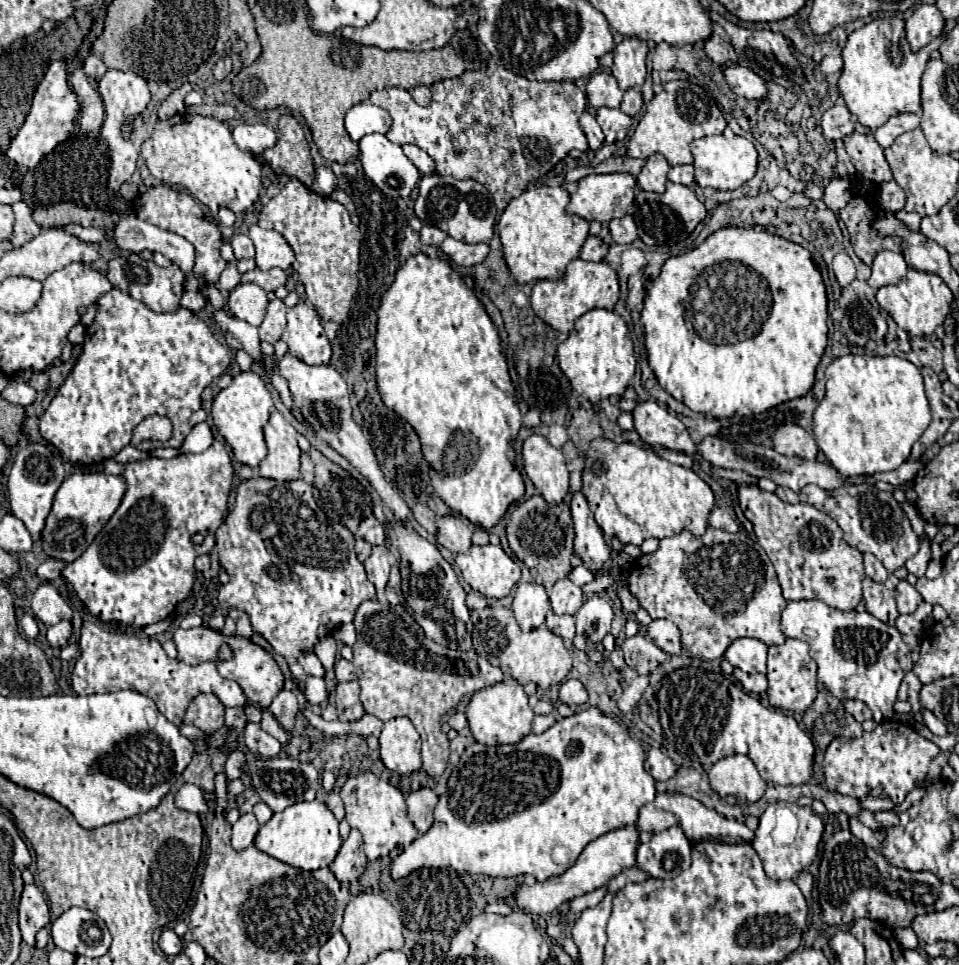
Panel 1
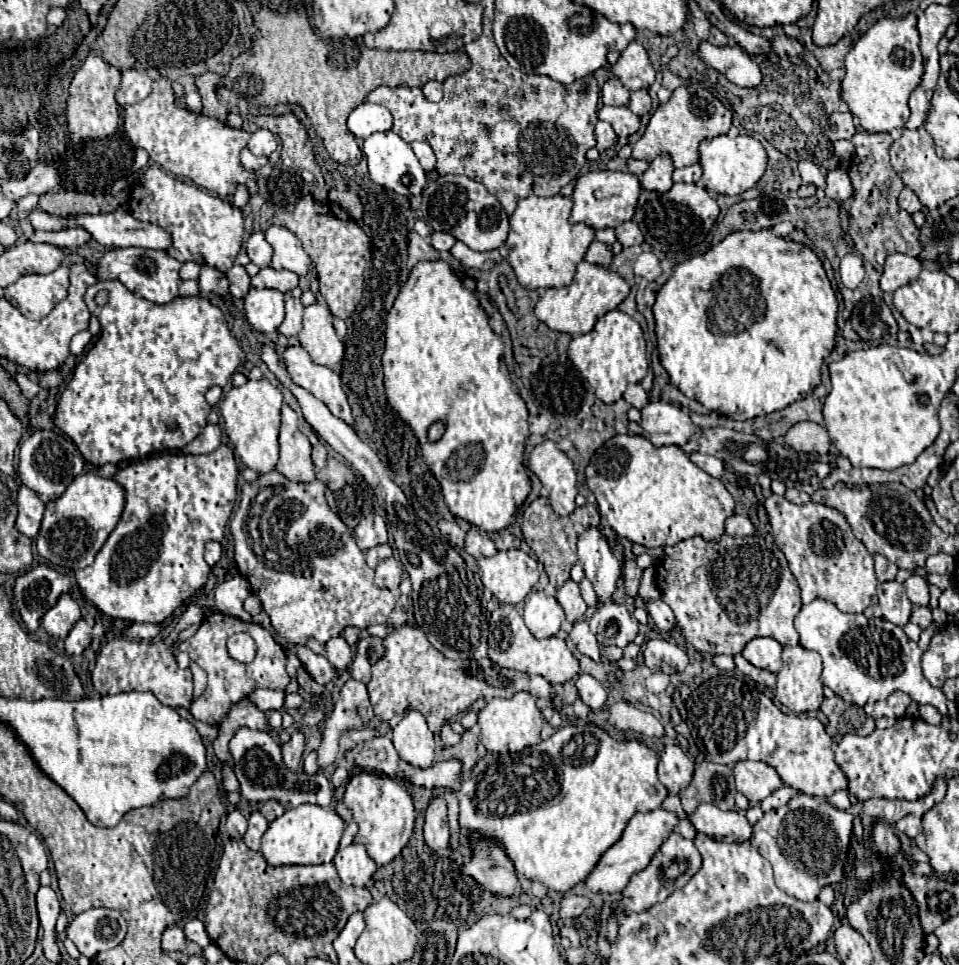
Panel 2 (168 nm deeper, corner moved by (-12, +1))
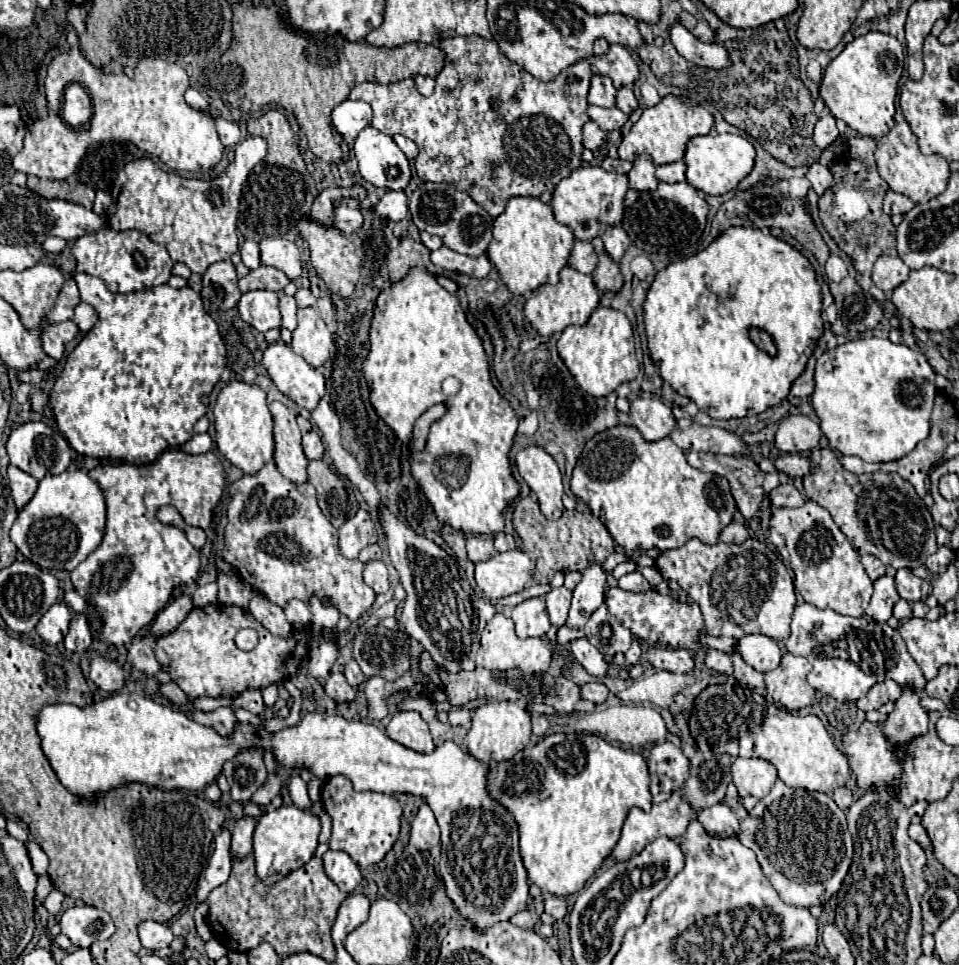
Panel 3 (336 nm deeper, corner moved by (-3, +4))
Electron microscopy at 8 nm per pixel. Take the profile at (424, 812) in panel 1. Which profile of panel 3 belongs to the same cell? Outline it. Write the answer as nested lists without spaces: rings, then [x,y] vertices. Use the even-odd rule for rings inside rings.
[[[427,803],[419,807],[419,813],[415,815],[411,823],[411,839],[409,843],[417,847],[419,851],[429,851],[431,847],[439,845],[439,825],[435,821],[435,815]]]

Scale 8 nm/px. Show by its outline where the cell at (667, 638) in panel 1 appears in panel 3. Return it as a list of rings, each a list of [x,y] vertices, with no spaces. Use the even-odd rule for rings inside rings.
[[[629,573],[629,575],[623,575],[619,579],[619,587],[623,591],[629,591],[629,593],[647,593],[651,591],[651,585],[647,583],[647,579],[641,575],[641,573]]]

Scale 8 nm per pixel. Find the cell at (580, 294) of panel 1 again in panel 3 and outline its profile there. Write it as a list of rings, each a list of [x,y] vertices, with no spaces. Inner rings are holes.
[[[567,265],[561,269],[561,281],[557,285],[541,285],[531,293],[531,297],[525,303],[525,317],[539,331],[539,335],[549,337],[553,333],[561,333],[571,323],[585,325],[589,315],[597,309],[599,299],[601,291],[595,287],[593,277],[579,273]]]

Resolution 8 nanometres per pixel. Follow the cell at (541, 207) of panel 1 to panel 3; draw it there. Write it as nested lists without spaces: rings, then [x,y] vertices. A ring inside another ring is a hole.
[[[515,197],[507,201],[505,211],[495,219],[487,257],[507,289],[515,295],[525,295],[545,283],[555,285],[559,281],[559,271],[567,265],[573,243],[573,231],[555,221],[551,205],[543,203],[539,197]]]

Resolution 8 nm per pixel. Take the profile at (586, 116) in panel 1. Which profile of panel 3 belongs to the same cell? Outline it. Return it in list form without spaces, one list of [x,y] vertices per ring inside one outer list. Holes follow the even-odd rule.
[[[587,121],[587,123],[583,125],[583,147],[595,151],[595,149],[599,149],[601,145],[605,145],[605,141],[607,141],[607,133],[605,133],[603,129],[599,129],[597,123]]]

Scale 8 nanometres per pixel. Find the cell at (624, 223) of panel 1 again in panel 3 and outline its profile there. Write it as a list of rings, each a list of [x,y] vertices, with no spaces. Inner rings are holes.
[[[611,225],[611,227],[607,227],[601,237],[603,237],[603,243],[605,243],[607,253],[609,253],[615,261],[619,261],[619,259],[623,257],[623,253],[627,251],[627,247],[631,245],[631,241],[629,241],[629,237],[627,237],[627,233],[623,231],[621,225]]]

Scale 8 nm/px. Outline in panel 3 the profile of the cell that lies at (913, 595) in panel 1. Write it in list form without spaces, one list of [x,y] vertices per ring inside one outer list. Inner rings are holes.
[[[899,569],[895,575],[895,585],[897,585],[897,593],[901,595],[901,599],[905,599],[909,603],[923,599],[923,591],[921,591],[923,579],[915,577],[911,573],[911,569]]]

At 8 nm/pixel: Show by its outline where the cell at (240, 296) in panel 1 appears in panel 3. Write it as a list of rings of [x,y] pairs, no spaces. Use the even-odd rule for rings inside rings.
[[[247,291],[241,295],[237,309],[239,317],[261,333],[281,325],[279,299],[275,291]]]

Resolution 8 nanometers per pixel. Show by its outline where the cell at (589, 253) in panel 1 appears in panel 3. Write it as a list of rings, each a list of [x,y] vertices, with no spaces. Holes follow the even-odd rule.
[[[577,241],[571,251],[569,265],[581,273],[593,273],[597,267],[597,253],[593,245],[589,241]]]

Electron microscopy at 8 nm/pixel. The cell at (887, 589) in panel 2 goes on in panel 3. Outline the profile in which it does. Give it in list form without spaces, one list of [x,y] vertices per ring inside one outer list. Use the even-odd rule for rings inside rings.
[[[879,577],[875,581],[875,593],[871,597],[869,615],[875,621],[887,621],[893,615],[893,605],[899,601],[899,593],[895,589],[893,577]]]

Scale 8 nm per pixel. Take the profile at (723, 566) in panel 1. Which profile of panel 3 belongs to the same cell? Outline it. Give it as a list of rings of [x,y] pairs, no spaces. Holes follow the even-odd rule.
[[[689,539],[685,545],[677,549],[663,551],[655,561],[659,573],[667,581],[675,581],[681,591],[685,591],[701,609],[705,631],[713,637],[733,637],[741,639],[747,633],[761,633],[775,641],[783,641],[789,635],[789,623],[791,613],[795,609],[795,591],[793,591],[793,579],[787,571],[787,567],[779,561],[775,551],[757,539],[747,539],[741,545],[729,545],[729,543],[715,543],[705,545],[699,539]]]

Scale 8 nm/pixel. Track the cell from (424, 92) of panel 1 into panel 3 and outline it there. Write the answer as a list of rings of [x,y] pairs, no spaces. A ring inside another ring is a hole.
[[[417,75],[415,77],[415,85],[417,85],[417,91],[421,95],[431,95],[433,93],[433,87],[435,87],[435,81],[431,77],[425,77],[425,75]]]

